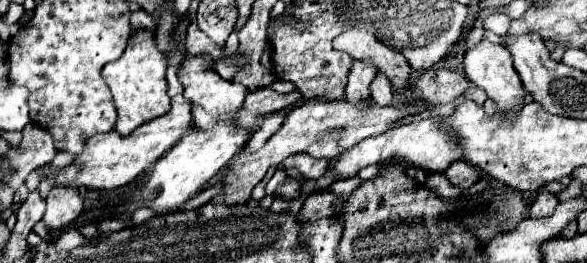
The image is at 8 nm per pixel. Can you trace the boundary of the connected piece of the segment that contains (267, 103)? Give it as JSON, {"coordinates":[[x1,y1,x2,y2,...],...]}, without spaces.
{"coordinates":[[273,90,249,92,245,98,245,106,237,112,235,118,237,118,239,126,253,128,257,124,257,120,261,120,263,116,281,112,299,100,301,100,301,92,289,92,289,94,277,94]]}

